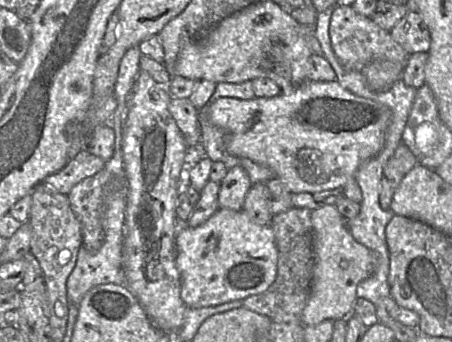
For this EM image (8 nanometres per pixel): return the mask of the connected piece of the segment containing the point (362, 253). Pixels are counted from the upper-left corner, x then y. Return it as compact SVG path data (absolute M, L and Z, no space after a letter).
M326 205L311 211L314 266L310 294L301 314L304 326L317 325L324 320L347 319L352 315L358 298L358 284L377 269L380 256L358 243L345 224L336 205Z

